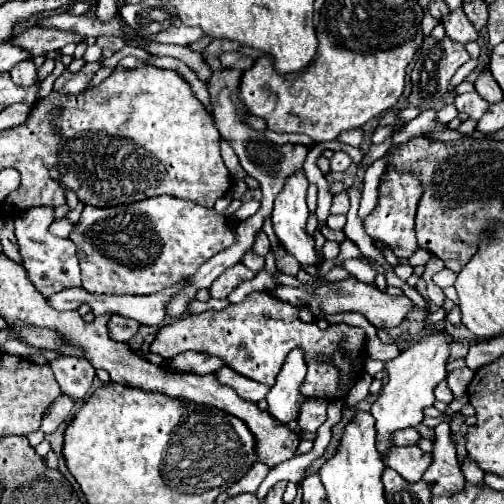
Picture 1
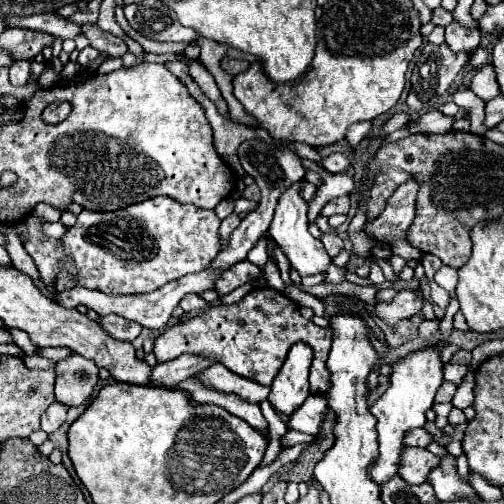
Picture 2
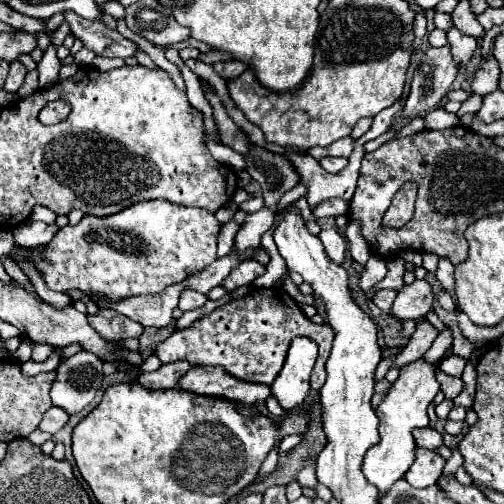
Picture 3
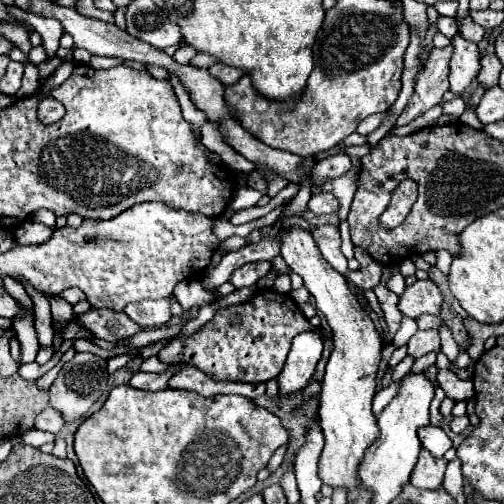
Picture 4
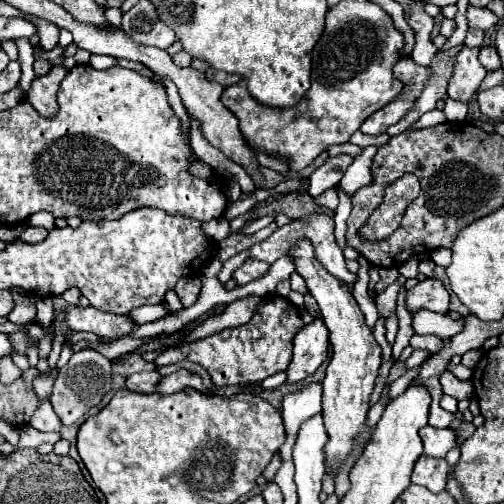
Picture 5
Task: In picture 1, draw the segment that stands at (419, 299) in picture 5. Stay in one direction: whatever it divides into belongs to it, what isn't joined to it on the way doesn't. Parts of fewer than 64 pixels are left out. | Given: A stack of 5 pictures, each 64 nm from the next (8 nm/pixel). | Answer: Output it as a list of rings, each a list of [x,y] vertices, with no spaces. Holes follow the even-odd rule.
[[[348,278],[348,280],[342,280],[342,282],[332,282],[332,286],[326,286],[326,284],[320,284],[316,294],[308,294],[300,288],[292,288],[292,286],[284,286],[280,284],[278,288],[272,290],[272,294],[284,302],[290,302],[294,306],[310,306],[312,314],[316,316],[318,310],[324,310],[326,314],[336,314],[336,312],[360,312],[364,314],[370,324],[374,324],[376,328],[392,328],[392,326],[398,326],[406,314],[414,308],[414,302],[406,296],[406,294],[400,294],[400,296],[388,296],[384,292],[380,292],[378,288],[372,288],[370,284],[364,284],[356,278]]]

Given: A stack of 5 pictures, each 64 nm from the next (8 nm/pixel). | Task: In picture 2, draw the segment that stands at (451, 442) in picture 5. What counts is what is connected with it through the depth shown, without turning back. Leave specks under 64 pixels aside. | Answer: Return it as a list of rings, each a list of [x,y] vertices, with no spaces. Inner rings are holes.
[[[416,428],[416,430],[408,432],[408,446],[422,446],[422,448],[426,448],[432,442],[434,442],[434,436],[428,430],[424,430],[424,428]]]

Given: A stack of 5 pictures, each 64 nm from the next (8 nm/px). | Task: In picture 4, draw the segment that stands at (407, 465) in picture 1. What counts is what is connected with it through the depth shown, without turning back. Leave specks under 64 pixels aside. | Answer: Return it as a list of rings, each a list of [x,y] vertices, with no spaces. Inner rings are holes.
[[[420,452],[420,458],[412,470],[410,482],[418,488],[428,488],[428,490],[438,490],[442,488],[444,480],[444,470],[446,470],[448,460],[446,458],[432,458],[430,452]]]

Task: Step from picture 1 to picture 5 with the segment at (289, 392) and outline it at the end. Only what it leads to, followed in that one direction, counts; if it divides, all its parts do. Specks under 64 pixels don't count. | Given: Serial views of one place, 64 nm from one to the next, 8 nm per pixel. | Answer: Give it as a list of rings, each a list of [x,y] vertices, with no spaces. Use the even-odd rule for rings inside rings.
[[[316,316],[314,322],[306,324],[294,336],[294,358],[286,370],[288,382],[298,382],[314,374],[328,358],[328,346],[328,328],[324,326],[322,318]]]

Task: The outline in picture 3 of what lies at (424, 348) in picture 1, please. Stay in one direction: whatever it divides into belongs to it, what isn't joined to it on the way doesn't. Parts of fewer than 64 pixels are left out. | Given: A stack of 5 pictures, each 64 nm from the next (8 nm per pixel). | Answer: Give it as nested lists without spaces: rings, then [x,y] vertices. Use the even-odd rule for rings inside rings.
[[[424,360],[406,364],[400,378],[388,390],[386,400],[376,408],[376,416],[380,418],[380,426],[378,426],[380,442],[366,452],[362,472],[364,472],[366,480],[378,488],[380,498],[386,496],[386,492],[392,488],[394,482],[398,482],[406,476],[406,472],[410,470],[410,466],[416,458],[416,440],[412,436],[412,430],[420,428],[420,426],[428,426],[430,420],[428,420],[426,410],[428,410],[428,404],[432,402],[432,398],[440,390],[434,370],[436,370],[436,366],[428,364]]]

